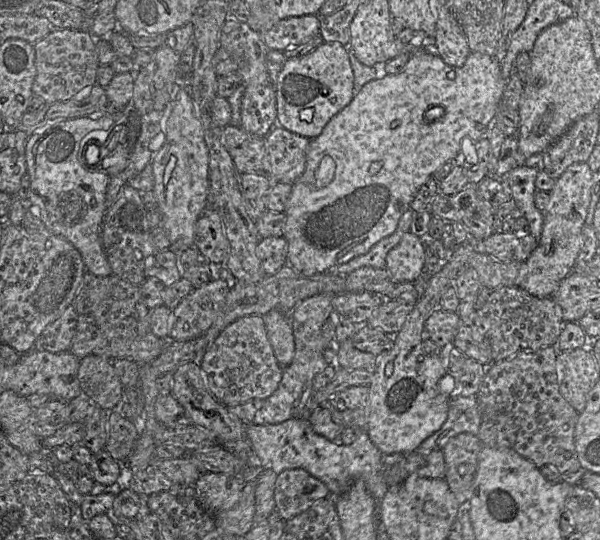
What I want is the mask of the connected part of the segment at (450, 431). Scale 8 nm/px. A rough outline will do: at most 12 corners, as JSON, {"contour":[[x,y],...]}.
{"contour":[[477,396],[450,400],[442,427],[417,452],[443,450],[460,433],[479,433]]}

